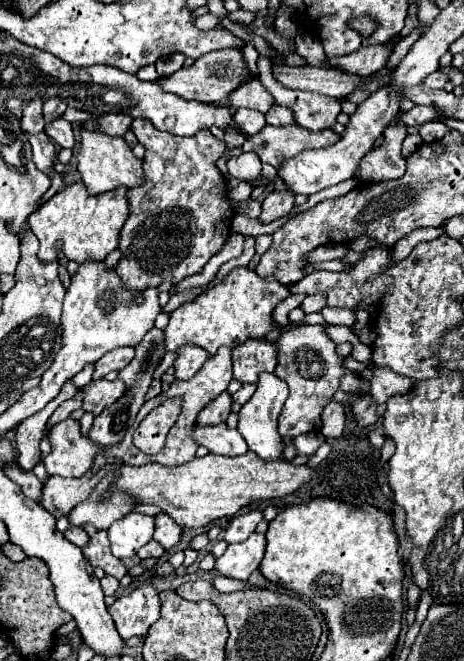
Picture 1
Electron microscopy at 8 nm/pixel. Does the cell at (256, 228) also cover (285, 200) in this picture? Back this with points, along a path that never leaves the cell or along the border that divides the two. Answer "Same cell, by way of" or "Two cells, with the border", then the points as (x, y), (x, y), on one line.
Two cells, with the border (259, 219), (261, 223), (269, 224), (274, 220), (289, 214)

